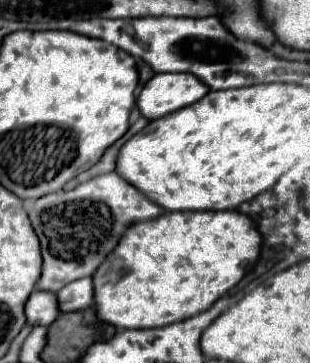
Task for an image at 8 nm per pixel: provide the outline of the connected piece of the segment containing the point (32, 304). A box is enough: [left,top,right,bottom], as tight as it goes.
[24,290,58,326]

